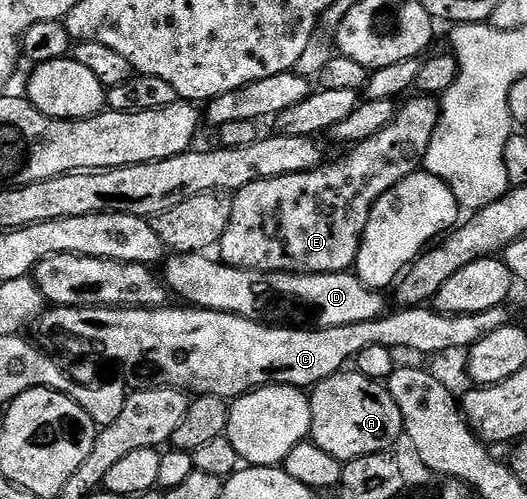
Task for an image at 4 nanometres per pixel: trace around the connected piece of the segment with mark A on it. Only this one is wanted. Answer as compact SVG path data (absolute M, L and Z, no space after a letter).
M336 372L331 378L313 385L308 397L311 406L309 436L313 444L343 462L363 458L363 454L388 452L397 439L402 439L405 427L395 398L391 398L382 381L367 378L362 372Z

